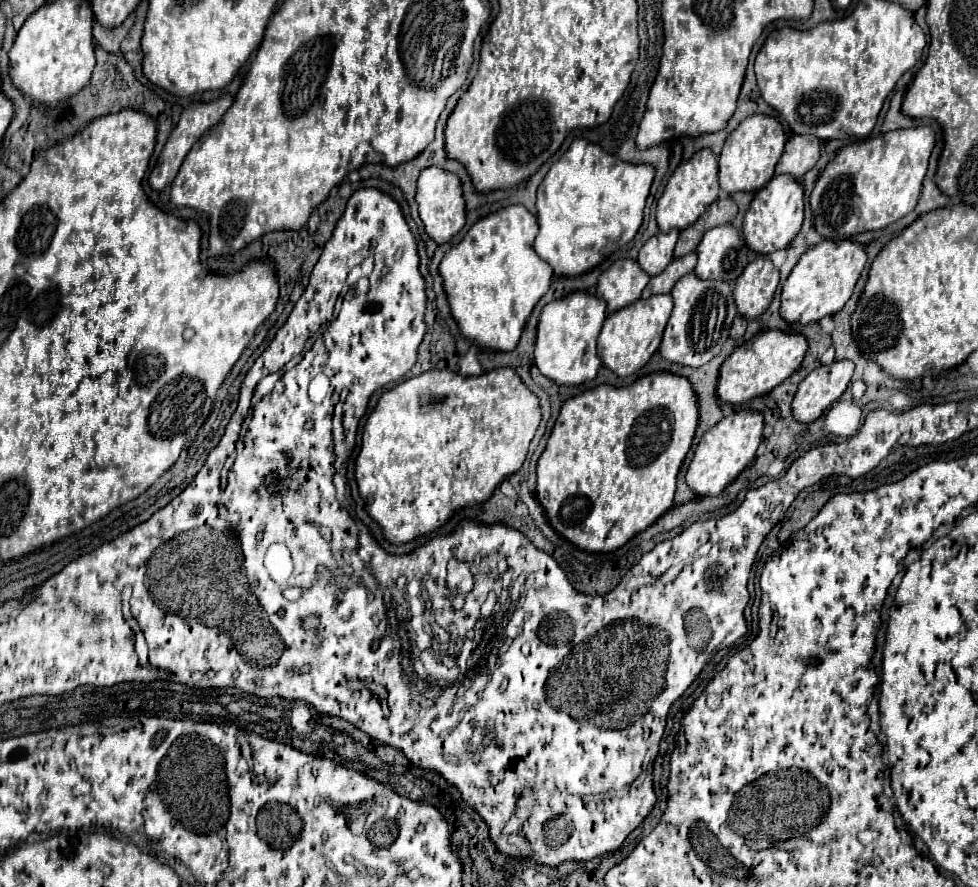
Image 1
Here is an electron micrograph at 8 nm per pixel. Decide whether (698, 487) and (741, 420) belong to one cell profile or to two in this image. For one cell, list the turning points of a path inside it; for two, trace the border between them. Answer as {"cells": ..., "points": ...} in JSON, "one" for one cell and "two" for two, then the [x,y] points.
{"cells":"one","points":[[703,478],[719,471],[737,434]]}

